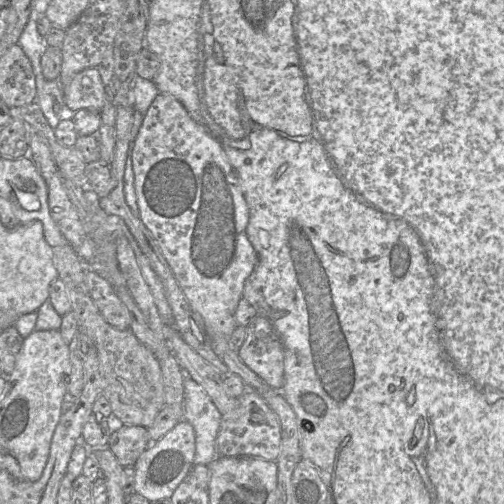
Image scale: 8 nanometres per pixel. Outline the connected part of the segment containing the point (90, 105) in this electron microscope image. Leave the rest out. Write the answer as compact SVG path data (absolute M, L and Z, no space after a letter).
M97 68L85 69L63 88L64 103L70 111L81 109L100 113L107 98L107 87Z

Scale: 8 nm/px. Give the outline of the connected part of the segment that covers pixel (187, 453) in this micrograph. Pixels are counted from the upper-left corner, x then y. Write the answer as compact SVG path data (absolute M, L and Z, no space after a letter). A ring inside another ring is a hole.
M186 420L178 422L160 440L152 442L134 465L134 491L150 502L170 499L194 465L195 431Z

